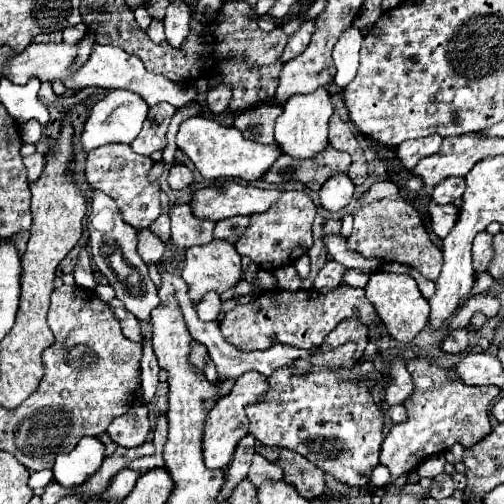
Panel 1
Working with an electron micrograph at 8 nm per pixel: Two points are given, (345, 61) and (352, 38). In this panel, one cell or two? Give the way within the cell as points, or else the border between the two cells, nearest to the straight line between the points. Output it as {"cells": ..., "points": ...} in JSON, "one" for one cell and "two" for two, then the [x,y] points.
{"cells":"one","points":[[350,50]]}

